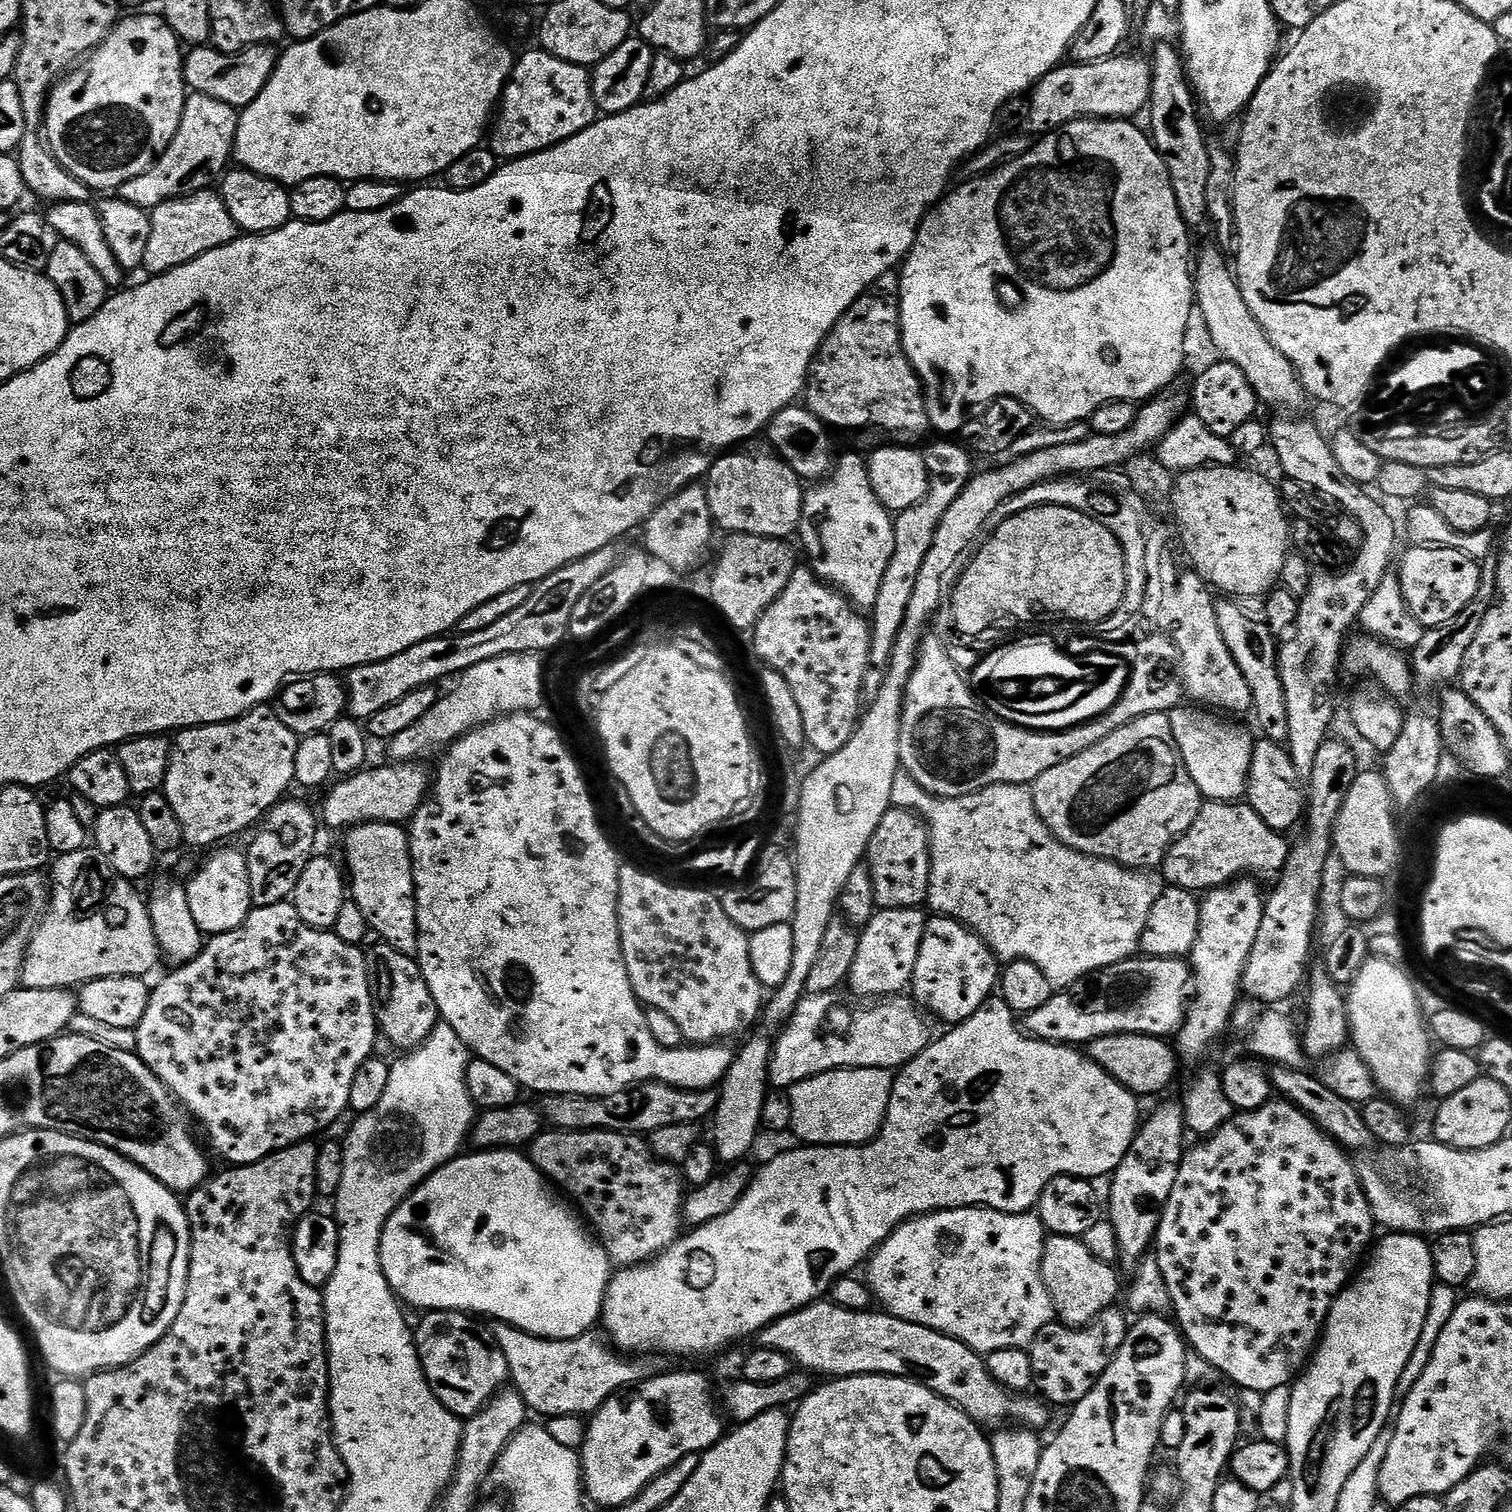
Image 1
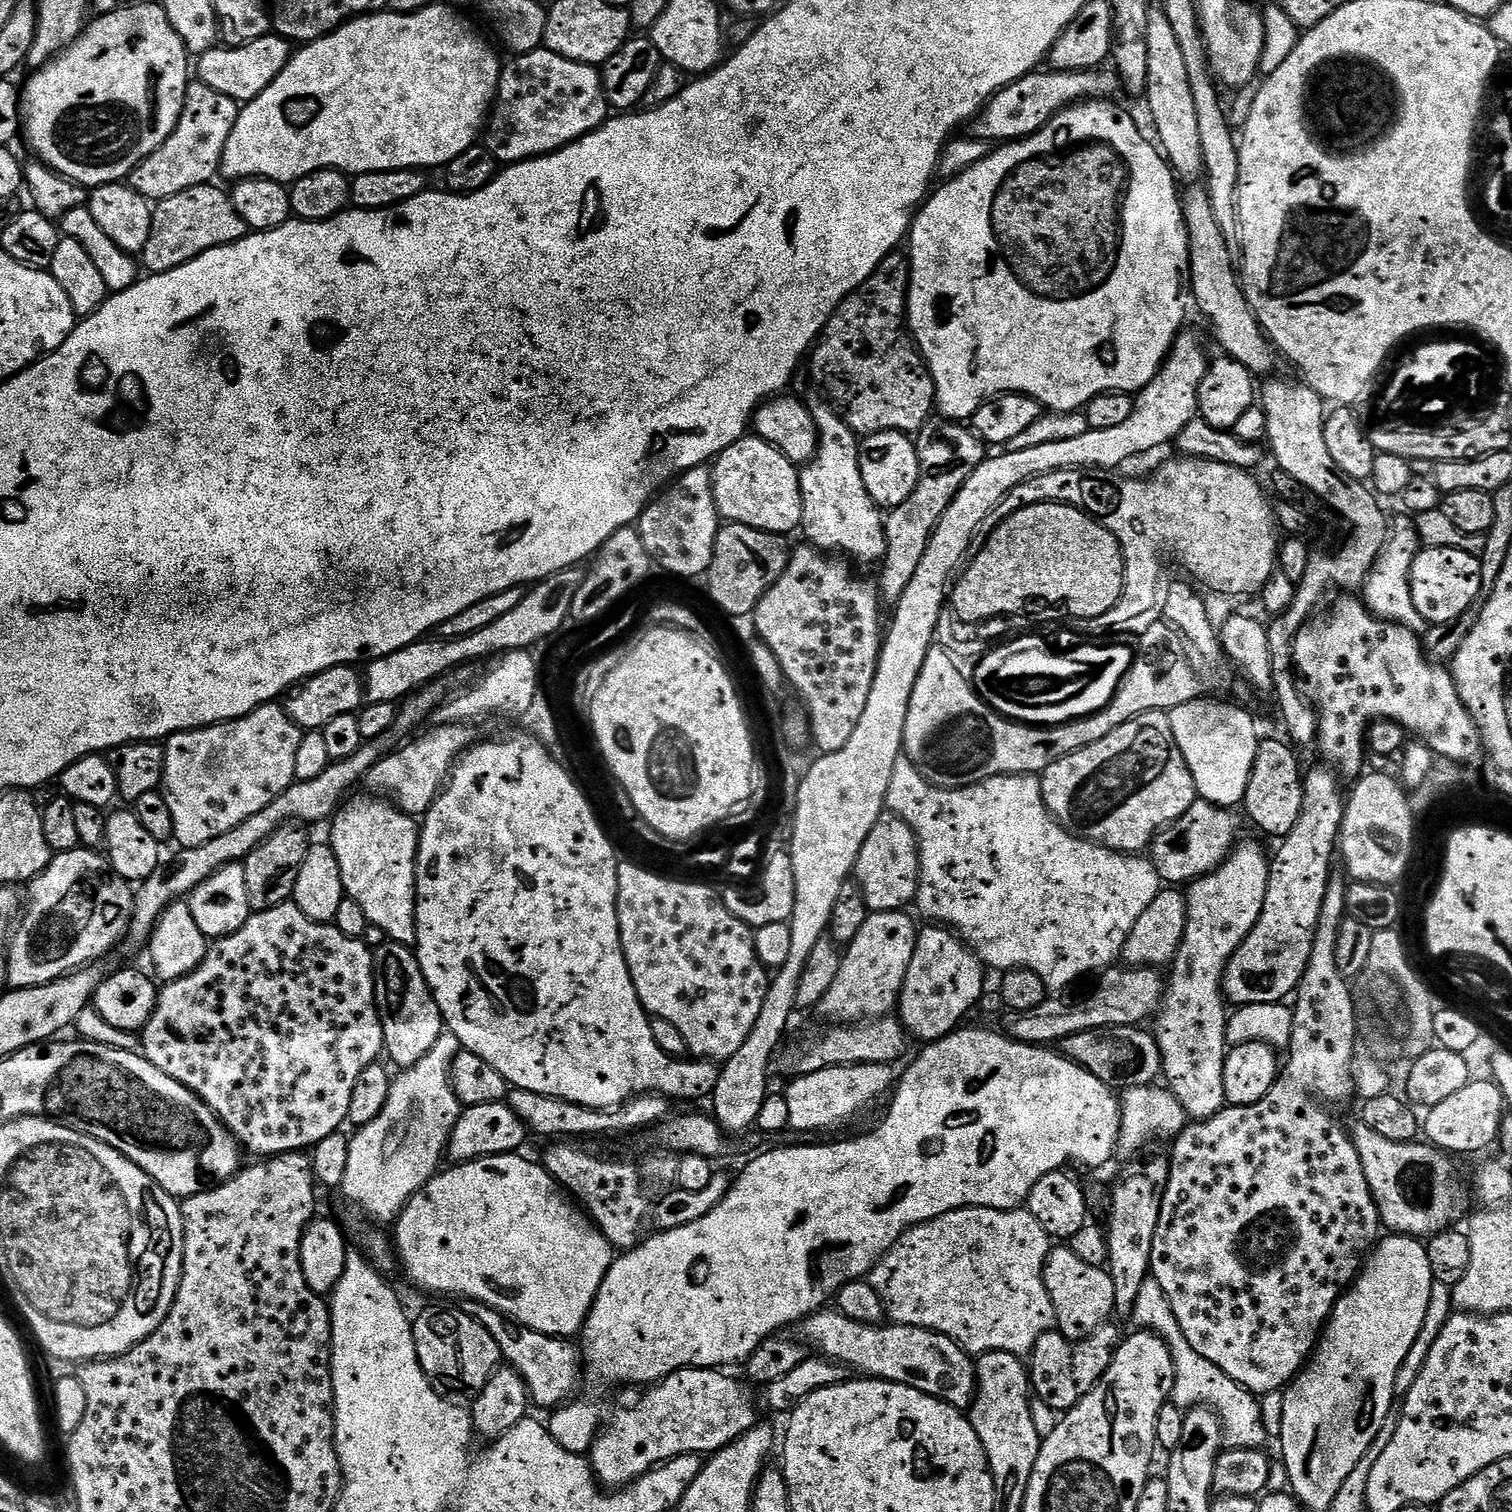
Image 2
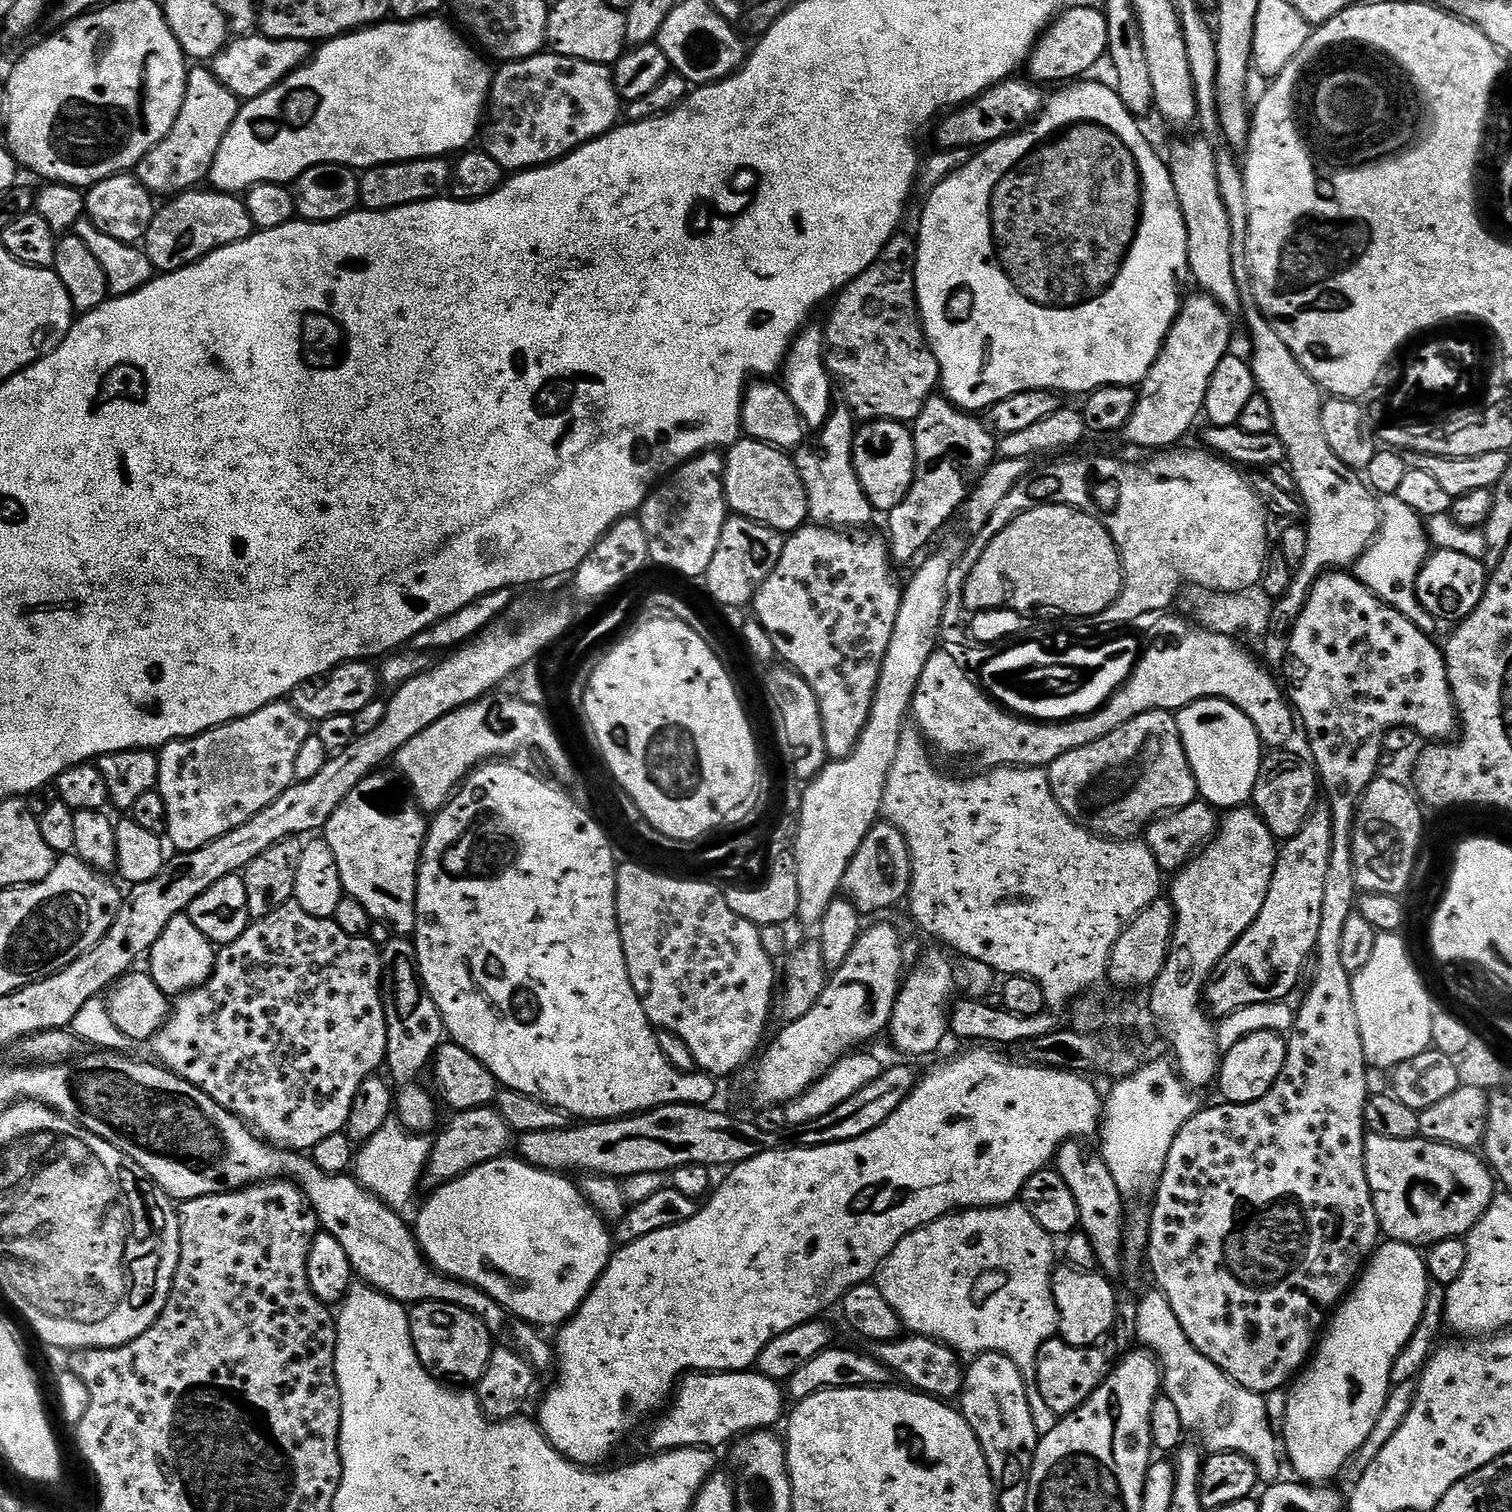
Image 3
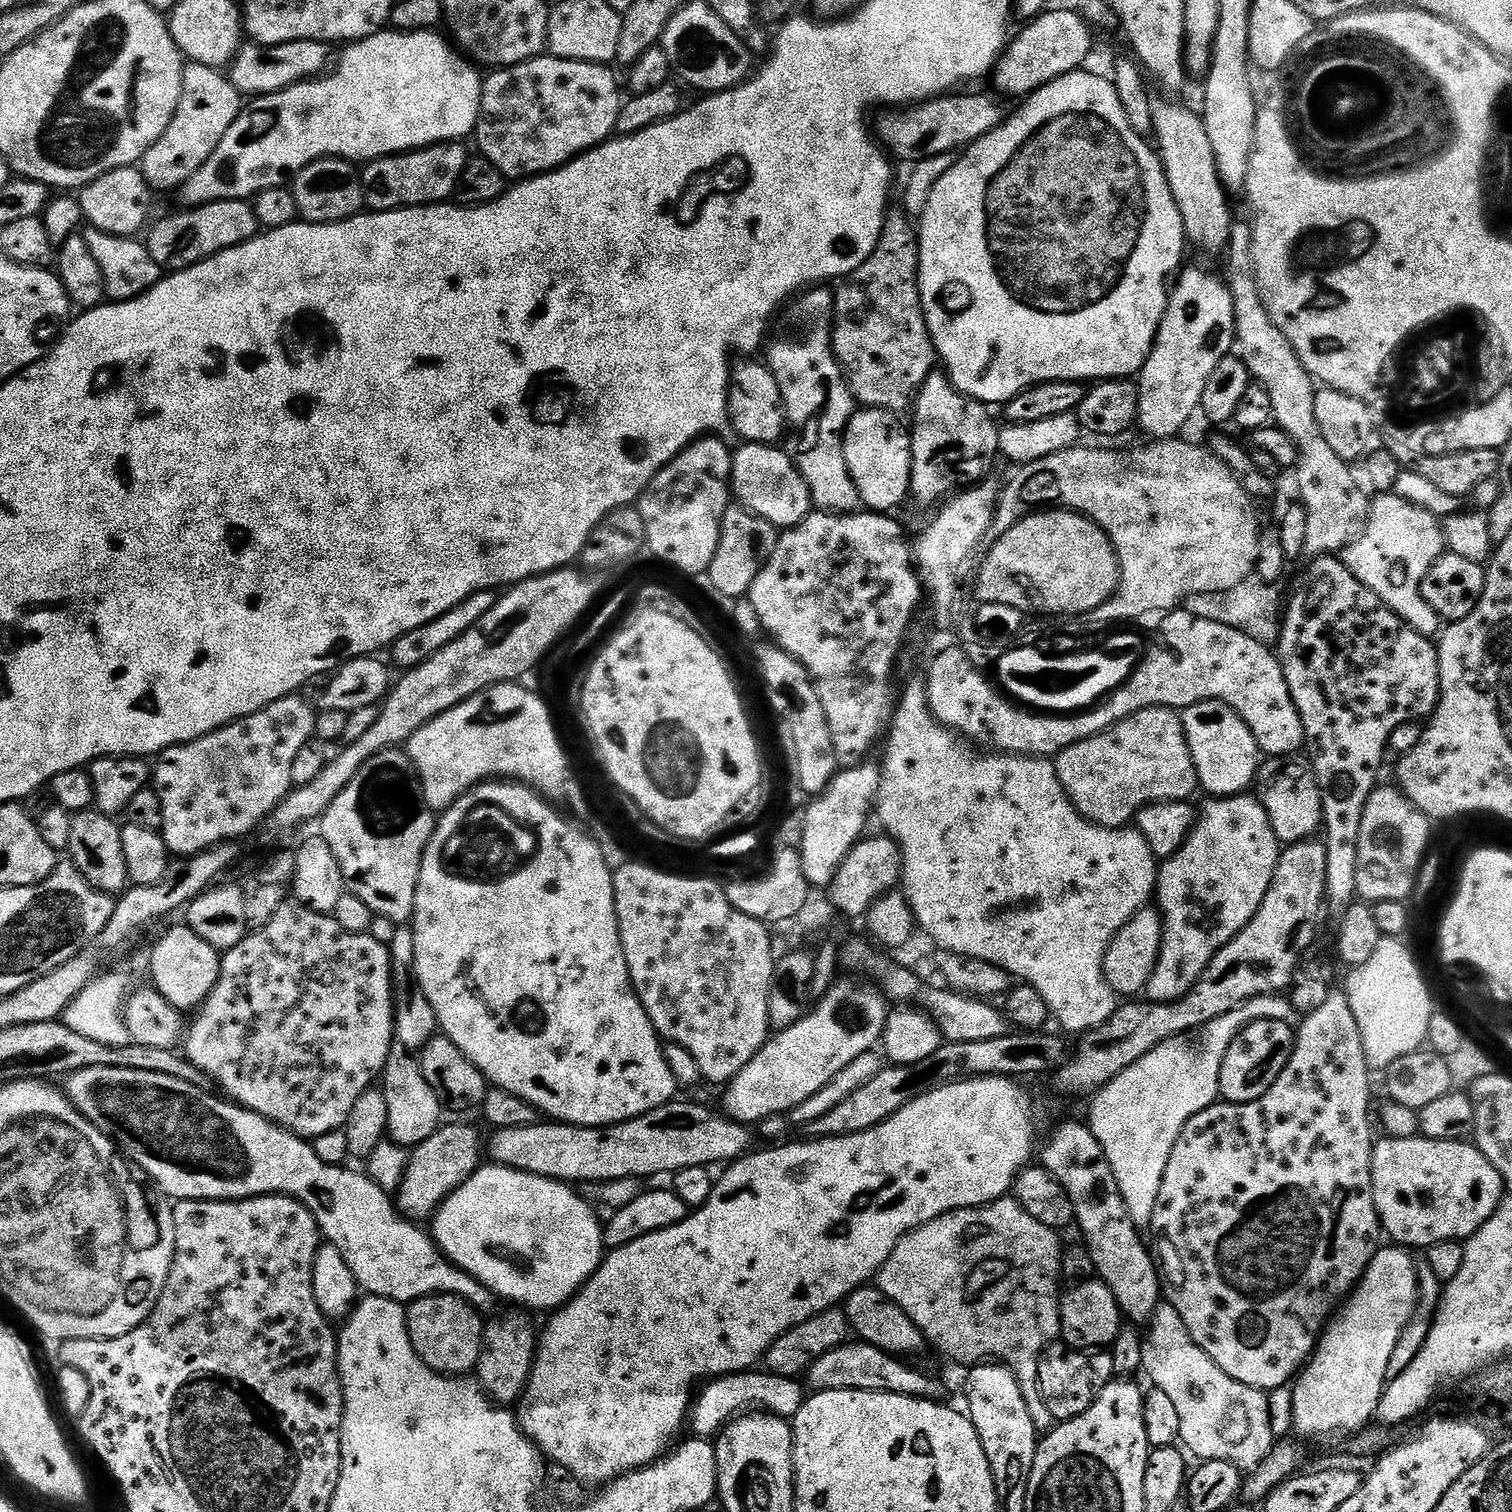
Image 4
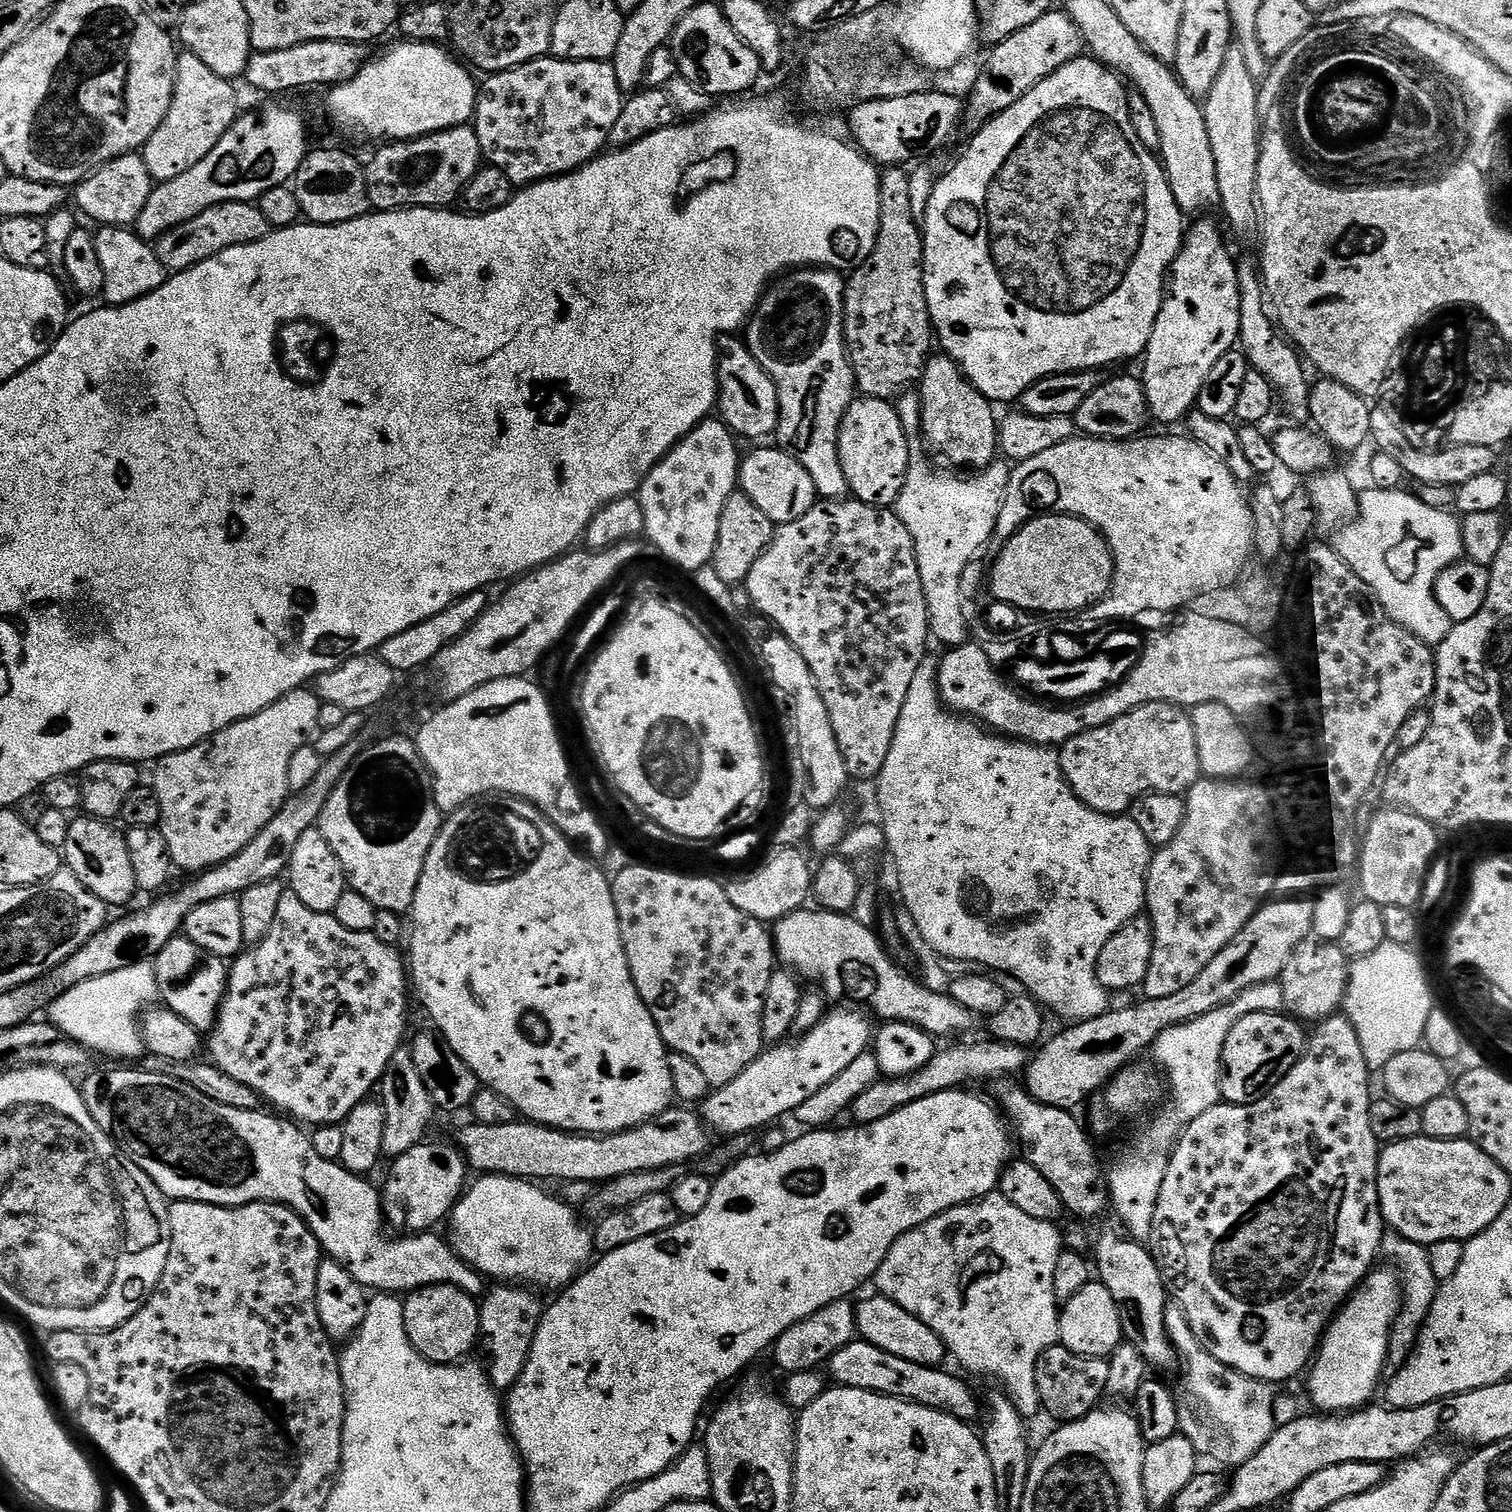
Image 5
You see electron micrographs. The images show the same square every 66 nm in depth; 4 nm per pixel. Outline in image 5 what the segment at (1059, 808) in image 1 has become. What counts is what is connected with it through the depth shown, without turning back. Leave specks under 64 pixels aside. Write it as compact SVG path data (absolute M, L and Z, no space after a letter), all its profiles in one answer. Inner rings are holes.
M1166 702L1143 704L1130 710L1130 714L1122 714L1122 718L1114 718L1114 722L1106 722L1106 726L1086 730L1067 740L1058 755L1066 782L1076 797L1107 816L1127 813L1135 800L1151 792L1184 796L1202 778L1191 715L1183 707Z

